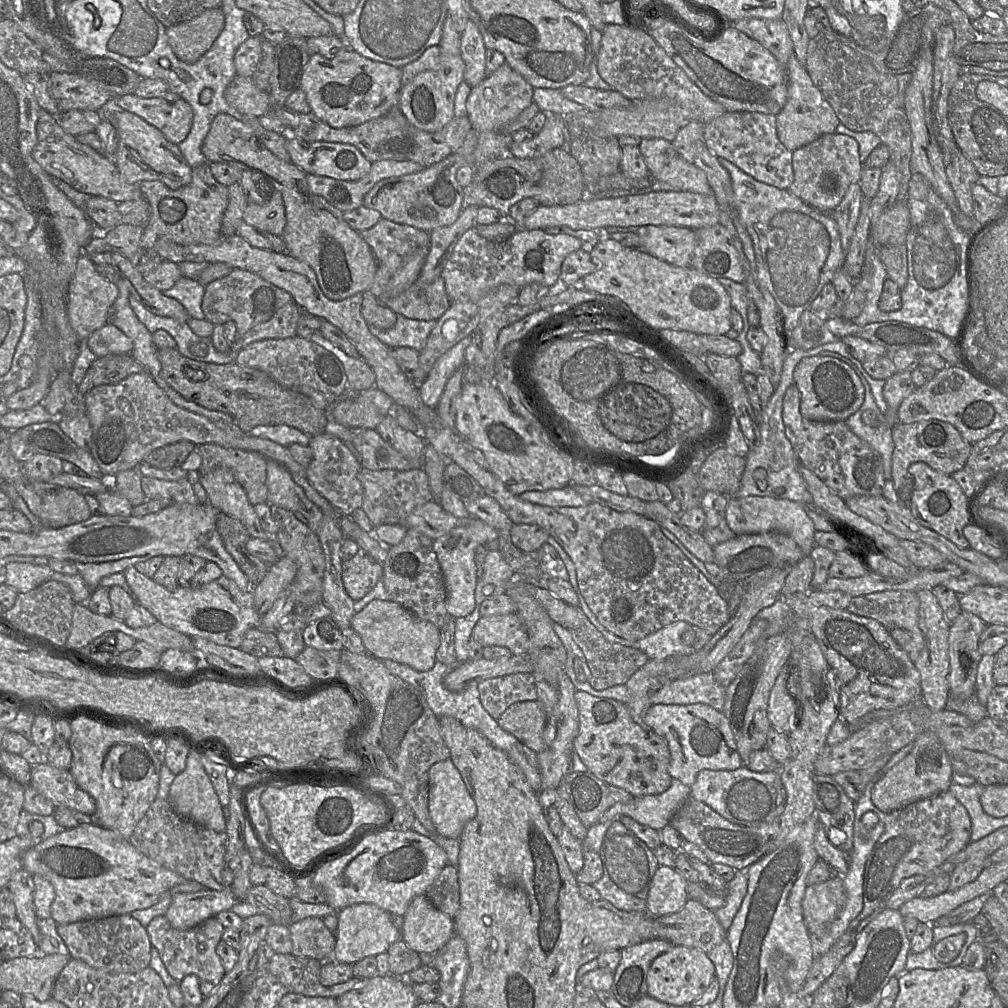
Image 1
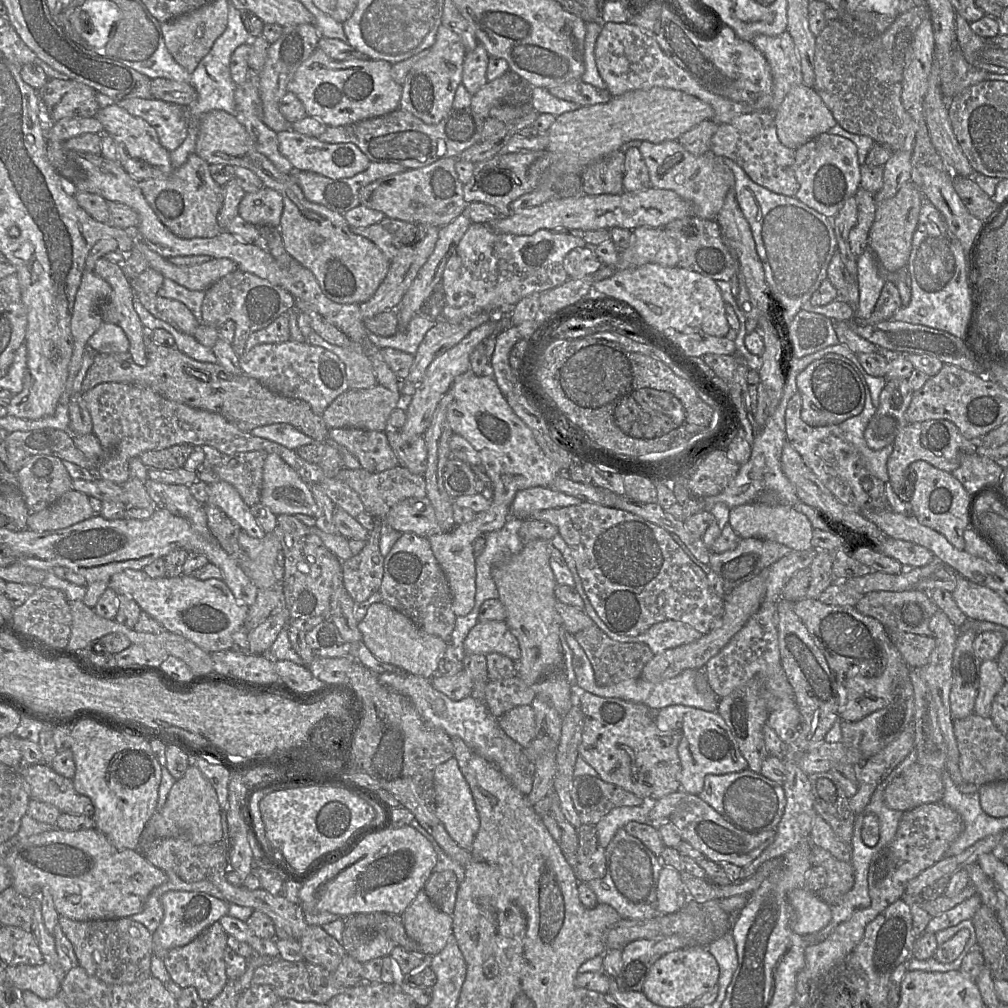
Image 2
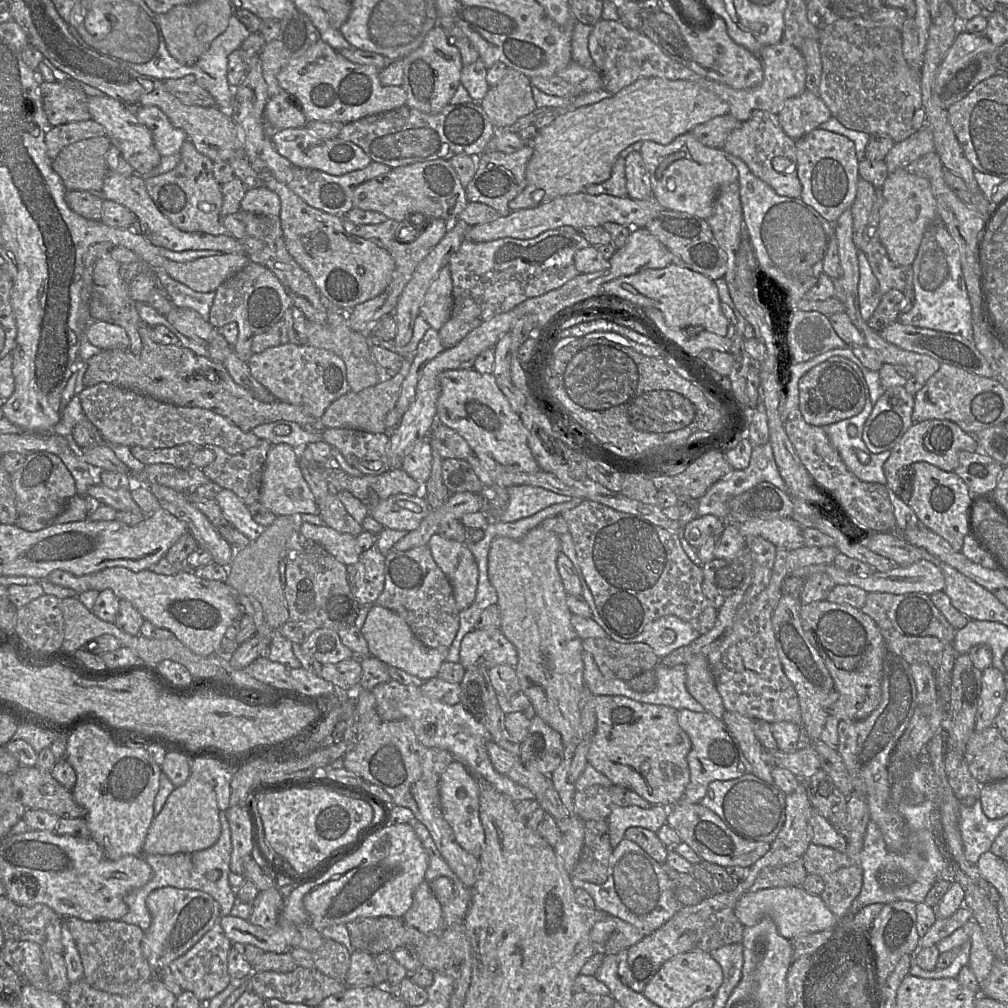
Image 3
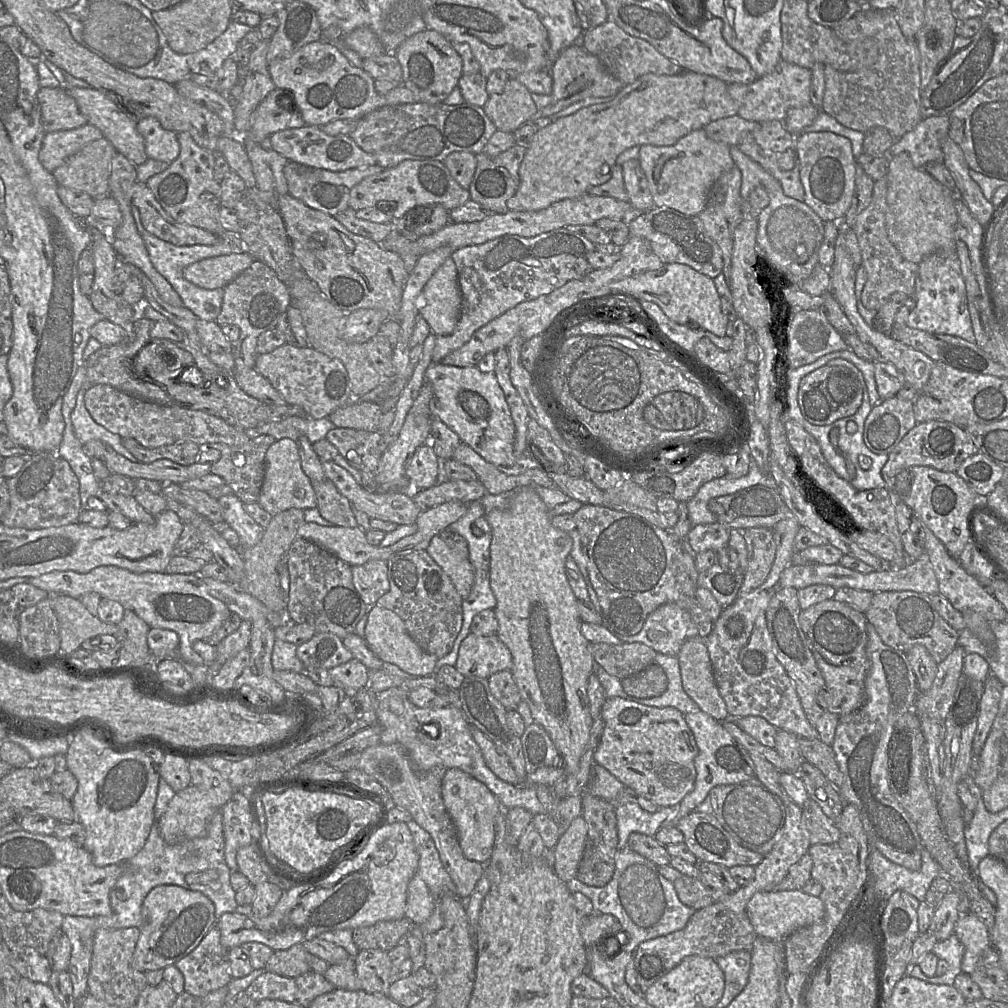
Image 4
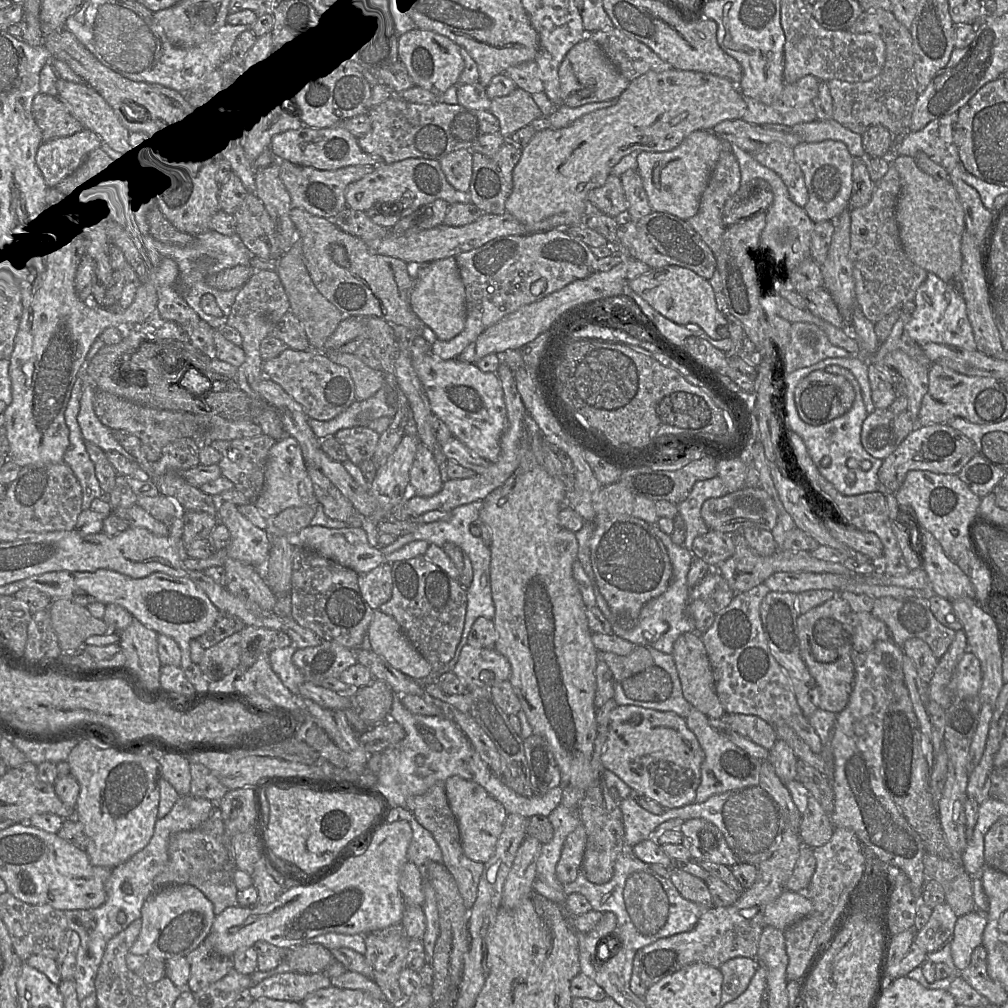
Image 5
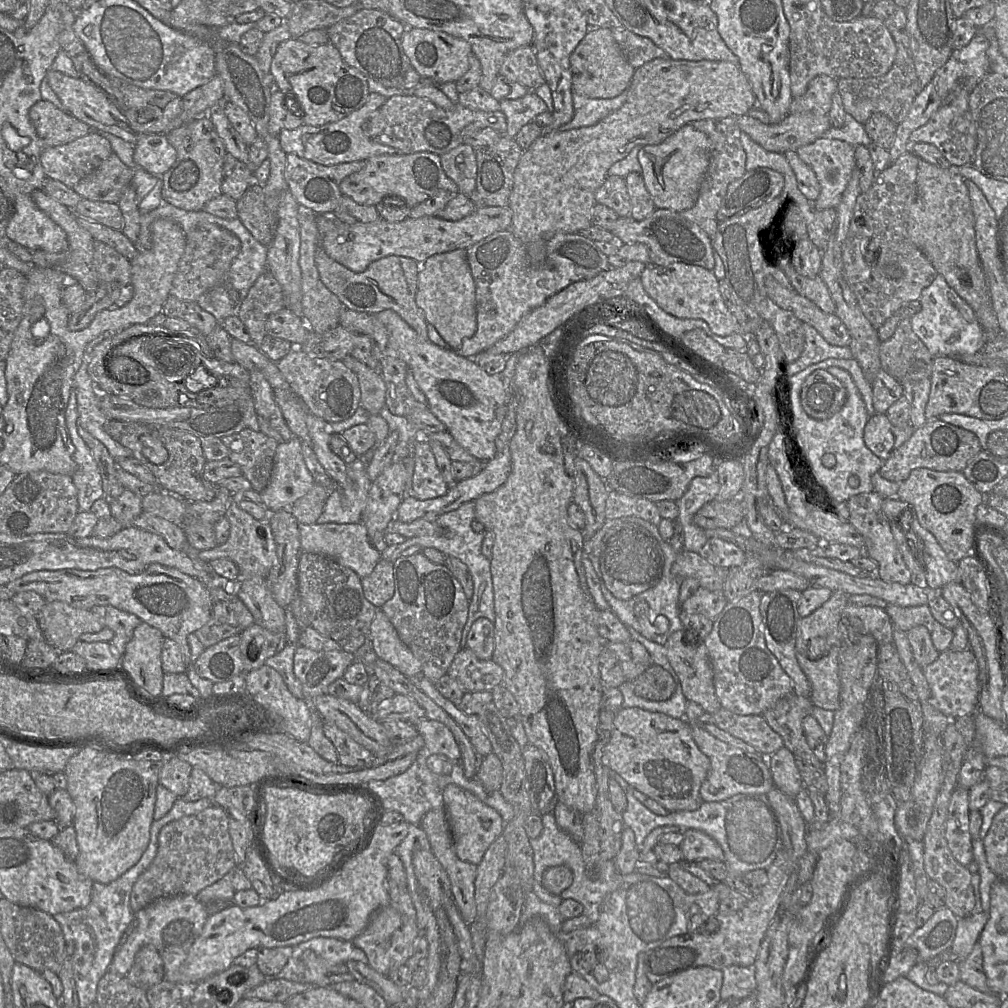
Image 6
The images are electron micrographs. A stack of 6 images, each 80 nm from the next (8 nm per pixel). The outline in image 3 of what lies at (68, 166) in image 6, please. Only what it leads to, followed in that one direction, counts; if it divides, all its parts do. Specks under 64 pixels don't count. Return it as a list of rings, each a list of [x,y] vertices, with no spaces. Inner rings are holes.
[[[93,119],[49,127],[45,135],[47,155],[53,161],[64,147],[80,140],[104,135],[104,127]]]

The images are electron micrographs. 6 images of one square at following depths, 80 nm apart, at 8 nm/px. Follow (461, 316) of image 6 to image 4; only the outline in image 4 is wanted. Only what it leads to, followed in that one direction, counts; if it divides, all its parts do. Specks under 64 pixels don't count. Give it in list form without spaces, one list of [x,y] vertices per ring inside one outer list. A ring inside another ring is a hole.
[[[449,257],[426,283],[419,299],[419,314],[435,335],[448,335],[457,325],[461,305],[458,272],[452,257]]]

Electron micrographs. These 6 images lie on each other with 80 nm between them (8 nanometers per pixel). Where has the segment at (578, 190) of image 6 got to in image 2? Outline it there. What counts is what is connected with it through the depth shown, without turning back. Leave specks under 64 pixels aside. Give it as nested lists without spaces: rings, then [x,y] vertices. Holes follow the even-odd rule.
[[[654,87],[650,90],[628,91],[620,96],[612,97],[607,103],[582,106],[578,110],[565,112],[556,117],[547,130],[550,164],[542,174],[538,186],[531,192],[523,194],[510,203],[511,214],[523,209],[539,206],[542,203],[556,198],[556,179],[566,174],[581,175],[584,168],[609,153],[619,150],[621,145],[631,140],[650,141],[661,143],[668,140],[677,140],[683,133],[690,130],[702,121],[713,119],[714,110],[711,105],[699,98],[669,88]]]

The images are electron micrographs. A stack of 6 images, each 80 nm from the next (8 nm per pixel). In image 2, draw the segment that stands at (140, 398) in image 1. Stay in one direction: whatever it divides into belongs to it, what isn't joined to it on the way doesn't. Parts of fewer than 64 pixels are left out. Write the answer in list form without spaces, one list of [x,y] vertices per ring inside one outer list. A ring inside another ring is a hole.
[[[105,382],[96,385],[89,391],[82,392],[82,397],[92,419],[93,434],[96,435],[101,444],[102,456],[97,466],[97,474],[98,478],[103,480],[123,485],[131,477],[129,471],[131,458],[139,457],[140,454],[147,451],[163,450],[186,443],[193,444],[196,447],[209,445],[227,455],[258,450],[266,451],[268,454],[276,453],[309,485],[320,484],[325,478],[324,472],[319,464],[305,461],[296,451],[286,448],[277,442],[254,436],[251,432],[244,432],[219,413],[168,400],[146,386],[130,383]]]

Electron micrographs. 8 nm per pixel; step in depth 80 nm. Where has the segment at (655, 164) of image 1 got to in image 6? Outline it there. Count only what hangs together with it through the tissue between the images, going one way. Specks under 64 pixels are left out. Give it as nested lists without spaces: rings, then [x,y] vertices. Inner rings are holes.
[[[692,124],[682,126],[660,144],[642,147],[638,153],[641,176],[656,209],[682,212],[692,208],[707,171],[709,158],[708,137]]]

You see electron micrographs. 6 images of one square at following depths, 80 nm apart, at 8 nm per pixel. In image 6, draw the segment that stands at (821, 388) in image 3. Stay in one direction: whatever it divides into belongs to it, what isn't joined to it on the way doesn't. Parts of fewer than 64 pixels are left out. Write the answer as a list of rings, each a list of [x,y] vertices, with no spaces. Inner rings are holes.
[[[818,369],[804,381],[800,402],[804,411],[813,419],[828,419],[841,410],[847,391],[840,380],[827,370]]]

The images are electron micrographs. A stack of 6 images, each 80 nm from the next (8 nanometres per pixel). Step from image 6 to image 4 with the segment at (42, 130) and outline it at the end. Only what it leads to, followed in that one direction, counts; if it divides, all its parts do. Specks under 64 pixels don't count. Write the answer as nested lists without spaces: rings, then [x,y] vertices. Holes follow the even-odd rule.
[[[67,87],[40,88],[38,102],[46,133],[72,130],[88,123]]]

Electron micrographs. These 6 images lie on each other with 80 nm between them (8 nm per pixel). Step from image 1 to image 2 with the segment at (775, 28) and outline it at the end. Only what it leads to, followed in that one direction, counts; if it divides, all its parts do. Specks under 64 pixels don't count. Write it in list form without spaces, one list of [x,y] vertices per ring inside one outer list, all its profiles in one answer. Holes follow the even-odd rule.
[[[789,32],[771,37],[758,35],[752,44],[767,60],[773,80],[771,112],[781,105],[787,93],[796,85],[802,84],[800,59]]]

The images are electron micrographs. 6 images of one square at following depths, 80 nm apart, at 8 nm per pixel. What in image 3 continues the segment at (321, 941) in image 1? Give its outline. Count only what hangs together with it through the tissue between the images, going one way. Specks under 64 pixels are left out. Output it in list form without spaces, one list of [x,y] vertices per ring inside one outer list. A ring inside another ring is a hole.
[[[324,938],[323,944],[314,952],[315,967],[323,974],[344,981],[350,967],[351,952],[341,943]]]

